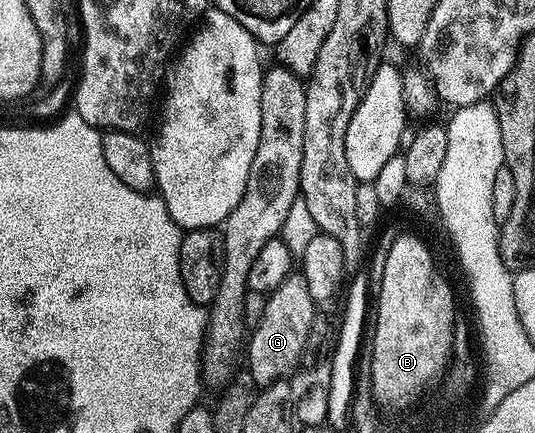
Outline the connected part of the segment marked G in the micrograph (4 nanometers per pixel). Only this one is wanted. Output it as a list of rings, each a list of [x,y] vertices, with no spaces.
[[[293,272],[274,288],[272,294],[266,297],[266,312],[262,312],[262,320],[258,320],[256,326],[251,327],[248,342],[248,366],[247,373],[254,376],[257,387],[263,388],[272,382],[279,382],[289,377],[288,373],[299,367],[302,348],[306,345],[306,332],[310,332],[310,324],[318,317],[318,303],[310,296],[310,288],[306,284],[303,273]]]

